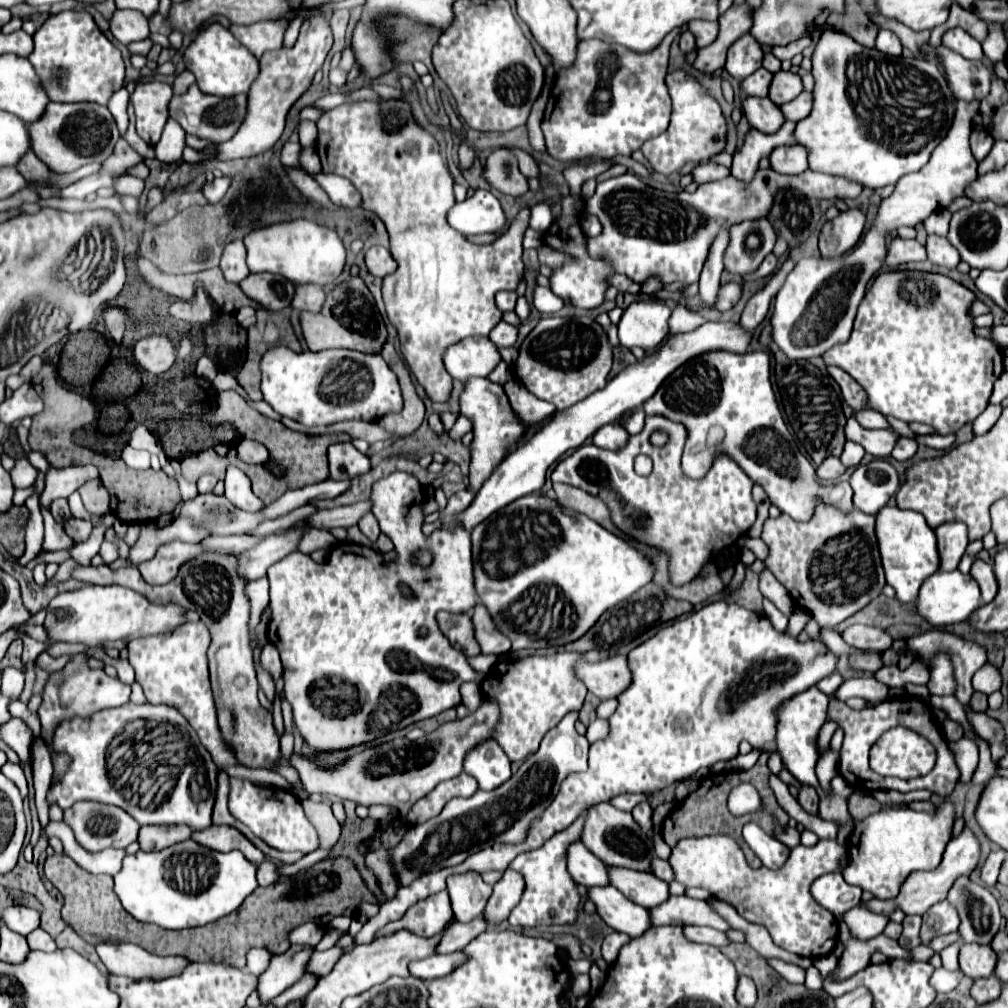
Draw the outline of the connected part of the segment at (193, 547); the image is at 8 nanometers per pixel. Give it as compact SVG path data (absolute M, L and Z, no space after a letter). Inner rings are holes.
M180 540L166 542L156 550L156 556L148 562L138 564L138 570L142 578L152 586L168 584L176 572L182 568L182 564L192 562L200 552L208 552L210 548L204 544L186 544Z

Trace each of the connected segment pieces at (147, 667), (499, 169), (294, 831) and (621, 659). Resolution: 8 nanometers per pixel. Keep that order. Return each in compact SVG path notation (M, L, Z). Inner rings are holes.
M204 622L200 626L182 626L172 634L132 640L128 644L128 662L132 664L136 672L136 682L144 688L148 702L176 708L188 720L188 724L192 724L202 746L210 752L212 760L218 766L228 766L236 764L236 758L230 748L224 748L222 736L218 732L216 708L208 680L208 644L210 634Z
M506 148L490 154L484 178L492 188L510 196L522 196L528 192L526 176L522 176L516 158Z
M230 778L228 810L236 820L246 824L260 840L264 840L268 846L276 850L302 852L306 856L320 848L318 834L310 824L310 820L306 818L302 802L288 790L274 788L274 786L258 786L242 778Z
M618 654L602 662L588 662L580 658L574 668L576 678L600 700L616 698L620 692L624 692L630 684L630 670L626 664L626 656Z

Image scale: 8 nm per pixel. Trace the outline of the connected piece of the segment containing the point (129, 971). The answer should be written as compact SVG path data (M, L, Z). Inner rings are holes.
M96 944L96 952L110 974L128 978L154 978L162 980L178 974L188 964L180 956L156 956L140 948L138 944Z

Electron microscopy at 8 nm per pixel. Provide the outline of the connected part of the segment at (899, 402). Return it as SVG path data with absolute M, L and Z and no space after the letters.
M882 272L858 308L848 342L832 346L822 358L846 370L864 388L870 410L908 424L928 424L938 434L954 434L988 406L992 386L1004 372L1004 358L992 340L974 334L968 314L974 294L948 276L932 274L928 282L926 274L922 272L922 282L914 282L912 292L908 282L916 274Z

